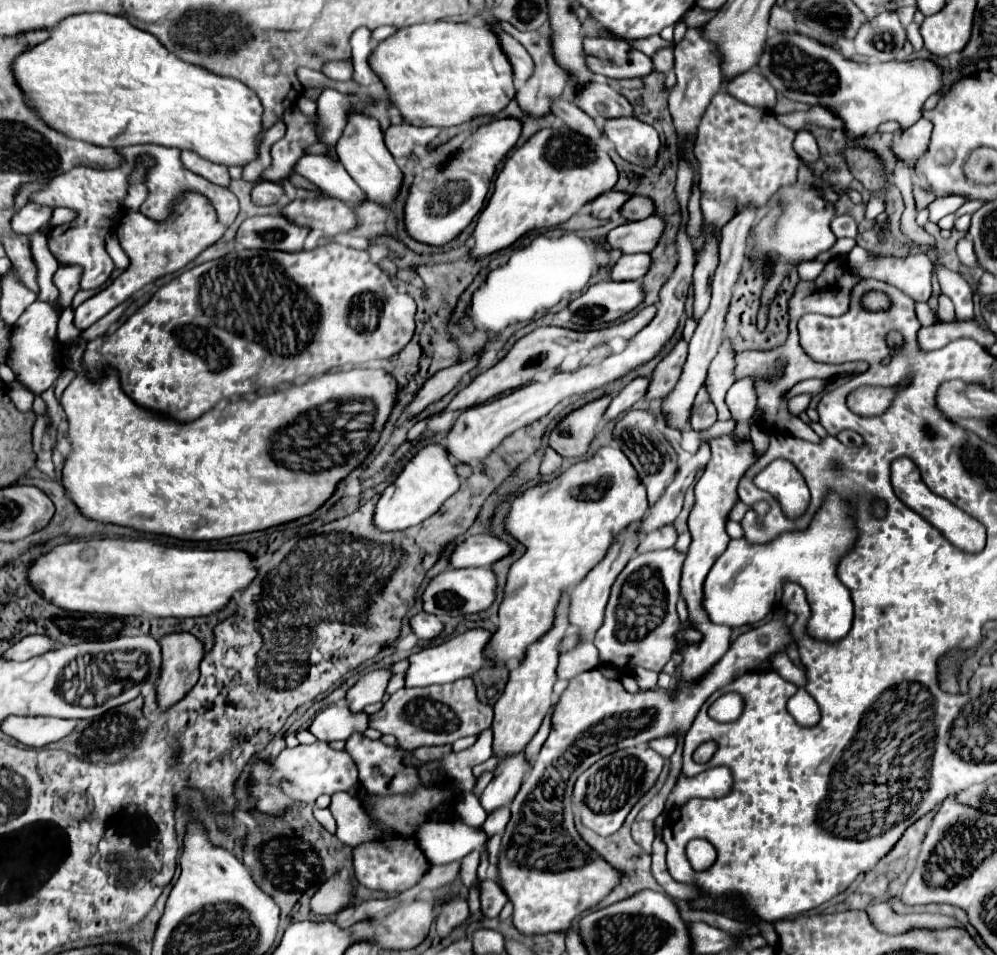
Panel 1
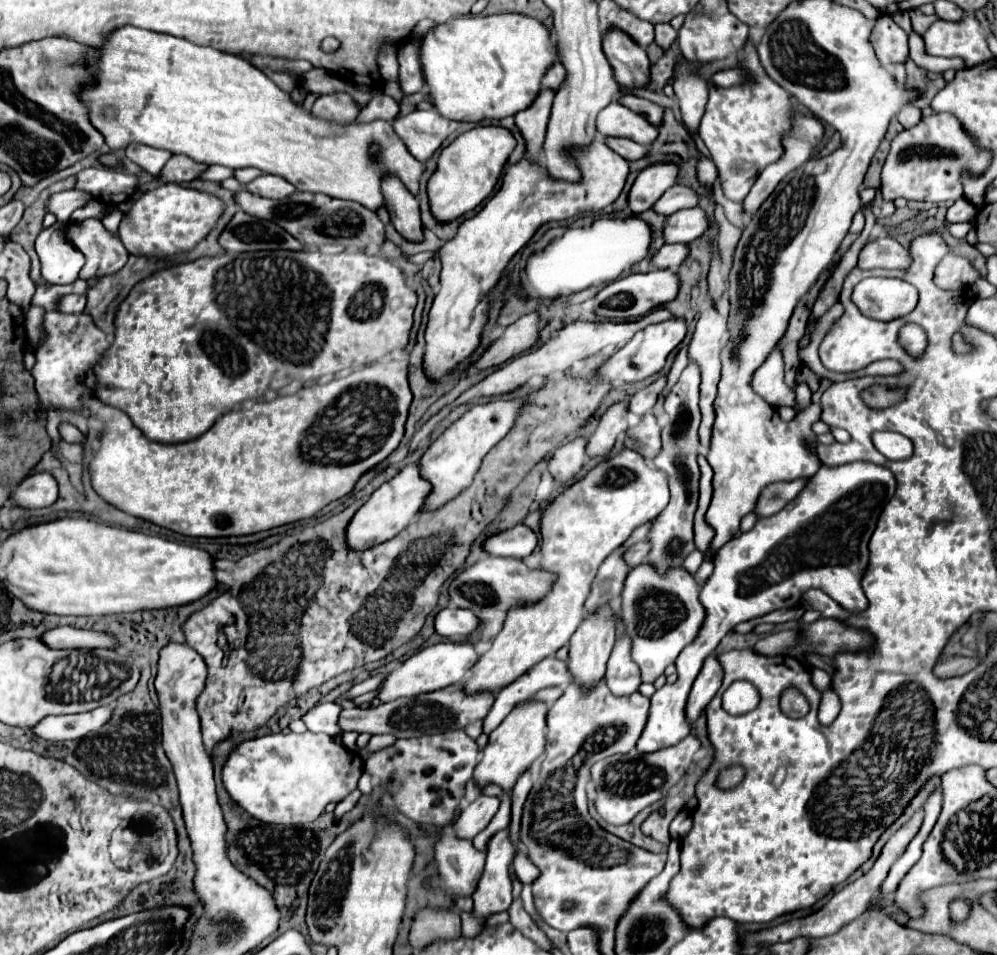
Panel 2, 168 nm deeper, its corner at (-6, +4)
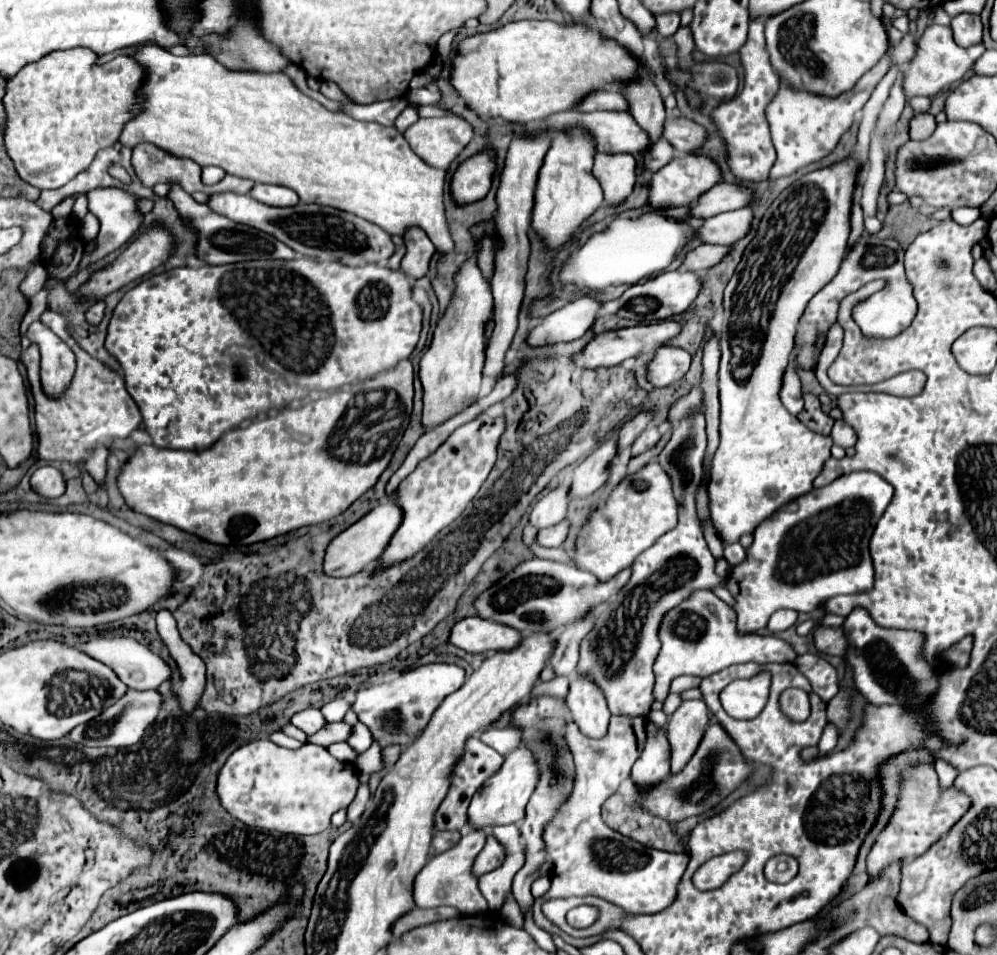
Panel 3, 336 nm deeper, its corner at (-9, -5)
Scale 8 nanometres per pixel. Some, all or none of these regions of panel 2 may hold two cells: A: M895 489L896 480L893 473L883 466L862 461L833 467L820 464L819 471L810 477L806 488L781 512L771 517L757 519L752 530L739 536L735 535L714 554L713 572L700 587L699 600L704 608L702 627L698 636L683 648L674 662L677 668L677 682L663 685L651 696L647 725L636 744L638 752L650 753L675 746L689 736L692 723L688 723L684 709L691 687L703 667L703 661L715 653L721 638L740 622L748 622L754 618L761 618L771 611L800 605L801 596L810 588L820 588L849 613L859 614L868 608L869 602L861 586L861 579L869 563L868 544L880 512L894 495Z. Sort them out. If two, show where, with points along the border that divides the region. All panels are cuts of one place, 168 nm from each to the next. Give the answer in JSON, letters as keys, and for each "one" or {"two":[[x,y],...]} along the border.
{"A":"one"}

